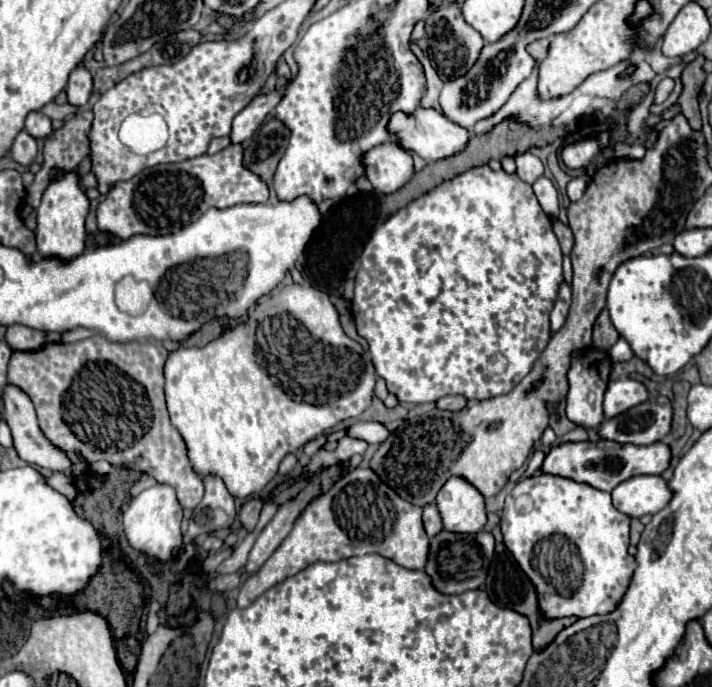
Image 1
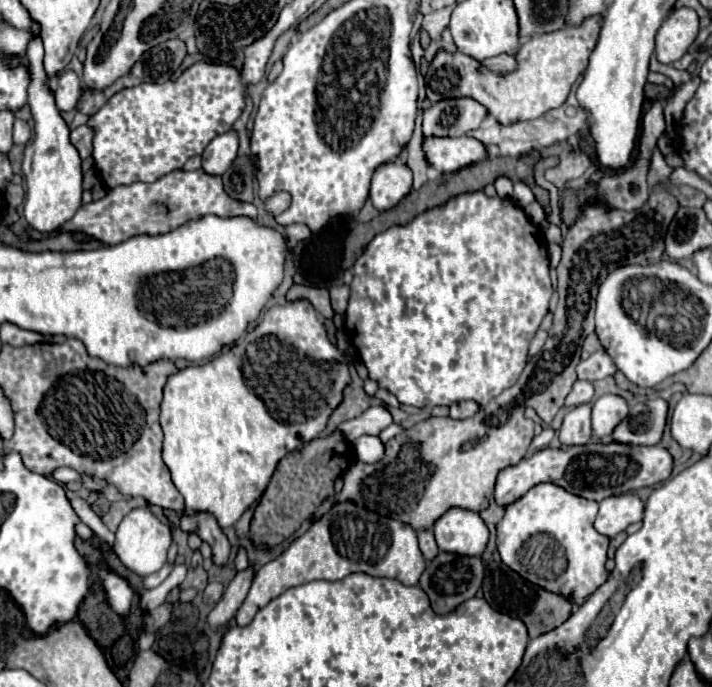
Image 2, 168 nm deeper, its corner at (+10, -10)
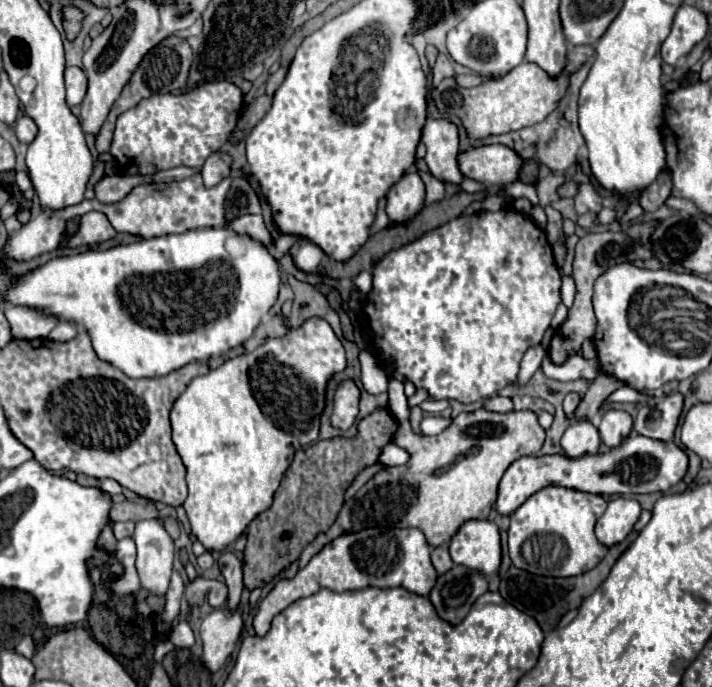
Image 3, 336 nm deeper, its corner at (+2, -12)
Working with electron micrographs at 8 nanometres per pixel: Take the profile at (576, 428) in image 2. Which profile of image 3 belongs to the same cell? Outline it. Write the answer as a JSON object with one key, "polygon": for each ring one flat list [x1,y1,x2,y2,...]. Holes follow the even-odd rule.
{"polygon":[[577,420,571,424,563,438,561,438,561,448,567,458,579,458,585,454,597,454,597,448,601,444,597,428,587,422,587,420]]}

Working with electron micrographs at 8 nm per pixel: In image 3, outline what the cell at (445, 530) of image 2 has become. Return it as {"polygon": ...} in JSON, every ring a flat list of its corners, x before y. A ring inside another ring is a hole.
{"polygon":[[469,520,453,536,449,552,455,564,491,576,501,566,499,528,489,520]]}

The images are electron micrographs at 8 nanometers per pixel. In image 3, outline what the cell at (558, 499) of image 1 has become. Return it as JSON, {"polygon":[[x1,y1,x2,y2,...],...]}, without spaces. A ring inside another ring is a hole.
{"polygon":[[547,486,529,496,513,514,509,528,509,556,521,570,539,576,577,576,595,568,607,548,595,538,595,522,607,502,599,494,587,494,561,486]]}

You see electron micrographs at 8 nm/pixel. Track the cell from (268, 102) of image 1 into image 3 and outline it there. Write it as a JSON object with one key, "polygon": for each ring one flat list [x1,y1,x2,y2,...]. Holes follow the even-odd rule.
{"polygon":[[219,152,211,154,201,168,201,176,203,176,205,186,211,188,211,186,219,184,223,178,229,176,229,170,231,170,231,158,227,154,219,154]]}

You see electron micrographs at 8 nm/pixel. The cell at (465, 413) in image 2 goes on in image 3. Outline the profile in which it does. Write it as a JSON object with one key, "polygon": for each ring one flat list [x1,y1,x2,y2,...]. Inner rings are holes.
{"polygon":[[493,396,485,402,485,408,491,412,511,412,513,410,513,402,511,398,503,398,503,396]]}

